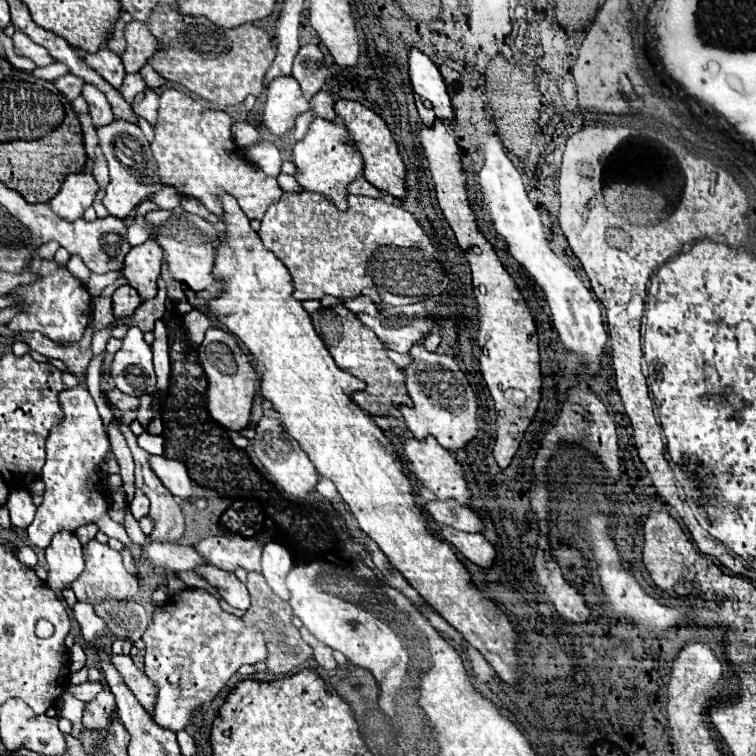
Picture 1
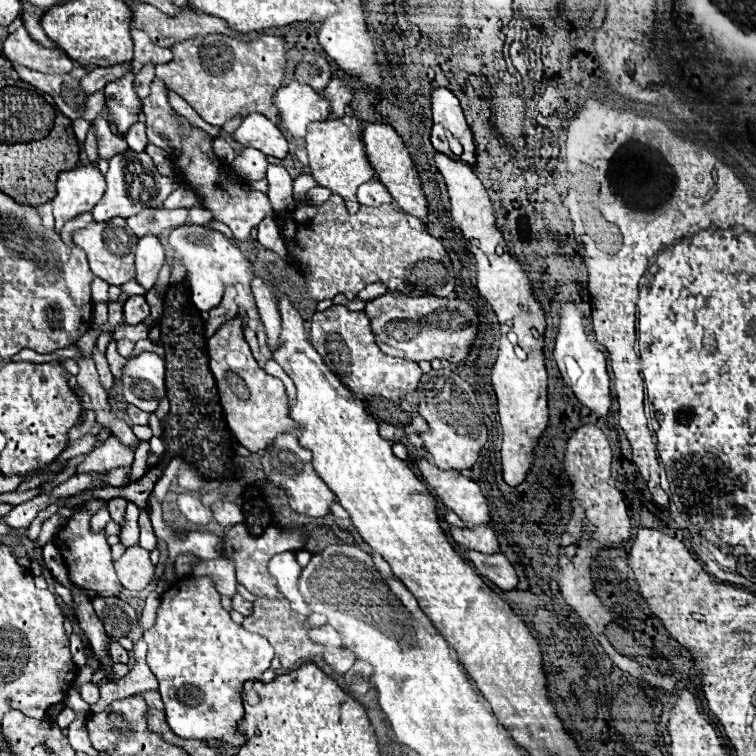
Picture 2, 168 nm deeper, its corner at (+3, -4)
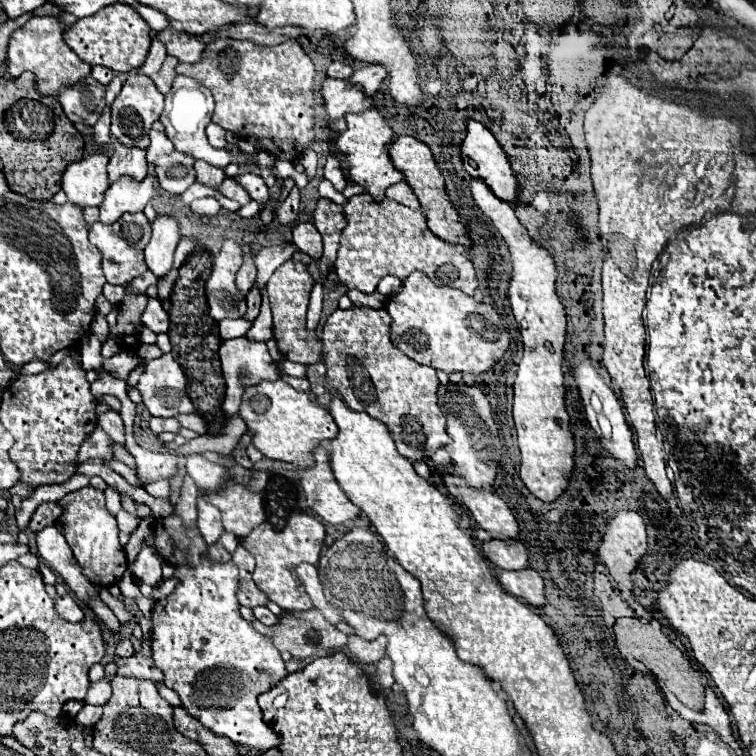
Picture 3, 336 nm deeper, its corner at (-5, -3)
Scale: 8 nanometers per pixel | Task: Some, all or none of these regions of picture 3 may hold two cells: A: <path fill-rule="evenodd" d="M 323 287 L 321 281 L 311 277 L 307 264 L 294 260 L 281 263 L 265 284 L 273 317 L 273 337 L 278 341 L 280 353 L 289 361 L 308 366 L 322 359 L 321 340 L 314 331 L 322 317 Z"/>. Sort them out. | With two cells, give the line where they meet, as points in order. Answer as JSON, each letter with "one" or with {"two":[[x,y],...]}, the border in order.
{"A":{"two":[[315,281],[309,293],[305,312],[305,326],[309,331],[313,332]]}}

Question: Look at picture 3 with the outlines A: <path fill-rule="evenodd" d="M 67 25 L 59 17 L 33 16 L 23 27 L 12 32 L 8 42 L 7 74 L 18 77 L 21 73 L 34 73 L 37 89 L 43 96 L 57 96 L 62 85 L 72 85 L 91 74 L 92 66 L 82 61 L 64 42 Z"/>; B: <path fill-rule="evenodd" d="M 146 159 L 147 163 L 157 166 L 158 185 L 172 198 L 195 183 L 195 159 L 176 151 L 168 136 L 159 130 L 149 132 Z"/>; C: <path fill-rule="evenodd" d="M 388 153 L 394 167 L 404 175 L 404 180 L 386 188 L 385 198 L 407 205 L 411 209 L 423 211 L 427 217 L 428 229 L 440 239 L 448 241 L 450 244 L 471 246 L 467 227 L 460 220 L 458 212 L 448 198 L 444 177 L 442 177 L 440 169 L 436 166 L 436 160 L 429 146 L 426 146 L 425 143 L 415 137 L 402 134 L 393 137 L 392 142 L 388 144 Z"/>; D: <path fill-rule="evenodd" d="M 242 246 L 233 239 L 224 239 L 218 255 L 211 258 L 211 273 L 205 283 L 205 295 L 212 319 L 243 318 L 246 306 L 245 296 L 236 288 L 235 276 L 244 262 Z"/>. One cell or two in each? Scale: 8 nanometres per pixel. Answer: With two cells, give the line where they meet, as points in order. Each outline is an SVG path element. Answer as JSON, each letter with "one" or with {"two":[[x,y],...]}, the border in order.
{"A":"one","B":"one","C":{"two":[[404,179],[419,202],[421,209]]},"D":"one"}

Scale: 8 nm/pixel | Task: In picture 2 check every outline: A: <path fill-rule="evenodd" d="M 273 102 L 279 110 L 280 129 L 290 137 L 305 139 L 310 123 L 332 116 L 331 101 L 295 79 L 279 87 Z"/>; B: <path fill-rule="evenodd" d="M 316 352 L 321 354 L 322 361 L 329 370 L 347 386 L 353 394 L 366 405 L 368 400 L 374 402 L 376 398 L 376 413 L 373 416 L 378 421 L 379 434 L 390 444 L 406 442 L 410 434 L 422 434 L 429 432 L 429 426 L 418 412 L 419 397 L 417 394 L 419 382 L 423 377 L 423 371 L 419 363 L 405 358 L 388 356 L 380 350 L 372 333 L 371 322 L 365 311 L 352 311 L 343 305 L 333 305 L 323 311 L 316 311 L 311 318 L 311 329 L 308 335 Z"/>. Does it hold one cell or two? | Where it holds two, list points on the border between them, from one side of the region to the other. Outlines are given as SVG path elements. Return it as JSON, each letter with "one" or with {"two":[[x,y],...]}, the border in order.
{"A":"one","B":"one"}

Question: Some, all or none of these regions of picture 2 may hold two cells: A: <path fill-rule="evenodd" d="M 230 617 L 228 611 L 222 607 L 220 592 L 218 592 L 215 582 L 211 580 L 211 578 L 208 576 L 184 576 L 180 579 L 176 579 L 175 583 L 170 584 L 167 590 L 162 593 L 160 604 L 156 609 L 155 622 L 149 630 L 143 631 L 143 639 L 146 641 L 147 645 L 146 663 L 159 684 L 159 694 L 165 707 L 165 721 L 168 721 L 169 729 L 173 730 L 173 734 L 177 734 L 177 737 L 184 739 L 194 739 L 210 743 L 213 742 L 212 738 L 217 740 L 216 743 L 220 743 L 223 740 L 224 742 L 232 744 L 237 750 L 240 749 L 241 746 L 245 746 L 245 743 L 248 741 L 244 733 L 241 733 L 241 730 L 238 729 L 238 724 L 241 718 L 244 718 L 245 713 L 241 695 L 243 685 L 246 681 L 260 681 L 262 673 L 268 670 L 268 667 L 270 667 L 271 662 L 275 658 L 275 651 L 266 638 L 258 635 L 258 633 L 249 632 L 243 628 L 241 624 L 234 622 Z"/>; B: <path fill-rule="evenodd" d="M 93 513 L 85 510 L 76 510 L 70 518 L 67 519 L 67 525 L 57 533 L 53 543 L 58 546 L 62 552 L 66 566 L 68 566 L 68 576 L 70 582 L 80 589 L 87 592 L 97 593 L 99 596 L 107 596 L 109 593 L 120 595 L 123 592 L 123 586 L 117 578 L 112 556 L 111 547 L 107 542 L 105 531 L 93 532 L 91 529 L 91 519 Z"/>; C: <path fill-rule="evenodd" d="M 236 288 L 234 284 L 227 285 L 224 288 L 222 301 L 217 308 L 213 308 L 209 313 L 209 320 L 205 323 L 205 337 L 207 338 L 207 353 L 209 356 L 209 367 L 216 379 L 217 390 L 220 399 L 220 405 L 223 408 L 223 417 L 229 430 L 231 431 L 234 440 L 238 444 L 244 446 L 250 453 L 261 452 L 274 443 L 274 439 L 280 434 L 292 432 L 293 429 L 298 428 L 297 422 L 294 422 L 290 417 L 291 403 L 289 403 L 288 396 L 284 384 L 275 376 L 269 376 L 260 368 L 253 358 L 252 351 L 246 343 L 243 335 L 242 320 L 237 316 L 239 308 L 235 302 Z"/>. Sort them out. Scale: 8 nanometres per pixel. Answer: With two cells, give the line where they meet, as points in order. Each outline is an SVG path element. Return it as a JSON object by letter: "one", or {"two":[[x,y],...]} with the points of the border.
{"A":"one","B":"one","C":{"two":[[236,316],[226,320],[207,339]]}}

